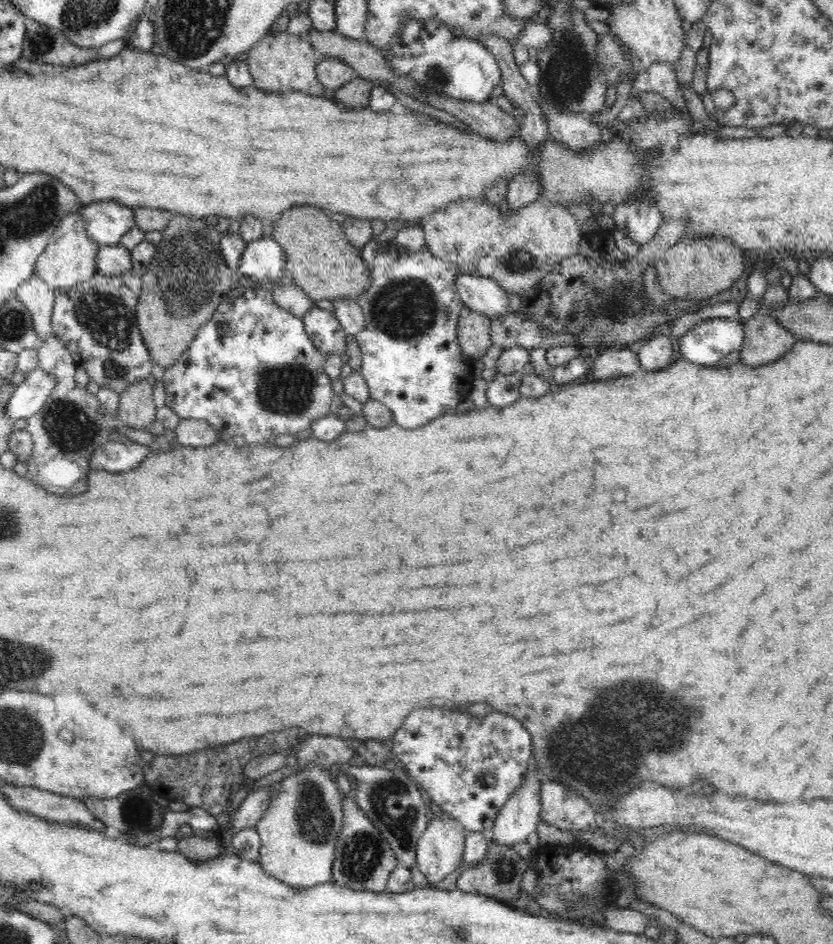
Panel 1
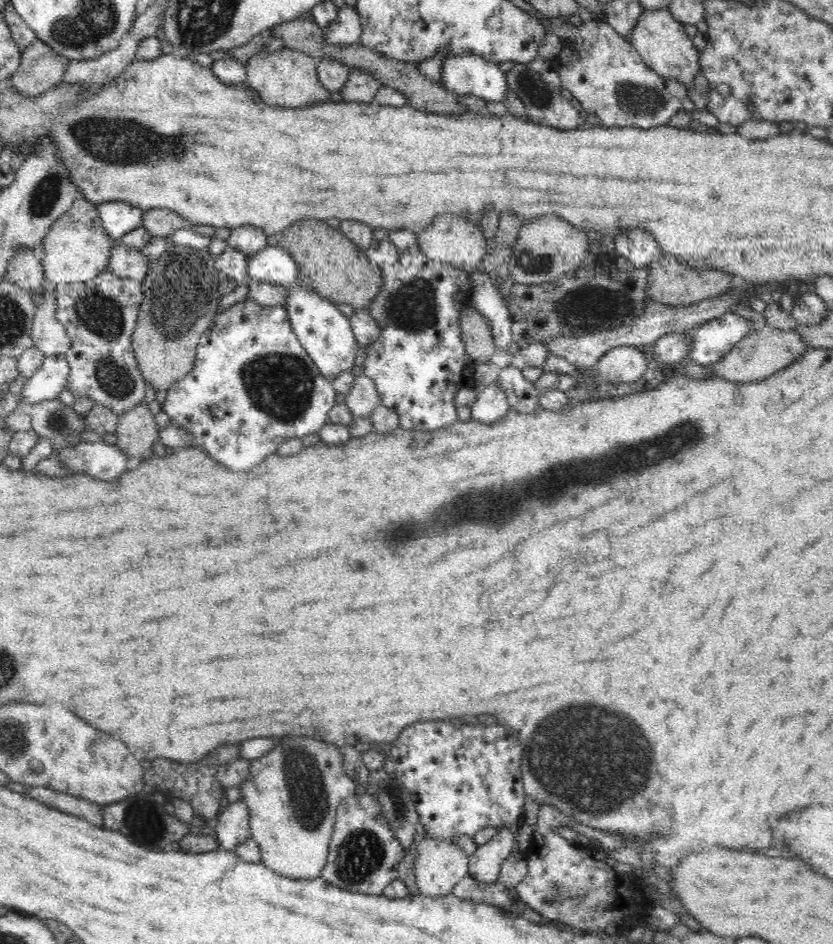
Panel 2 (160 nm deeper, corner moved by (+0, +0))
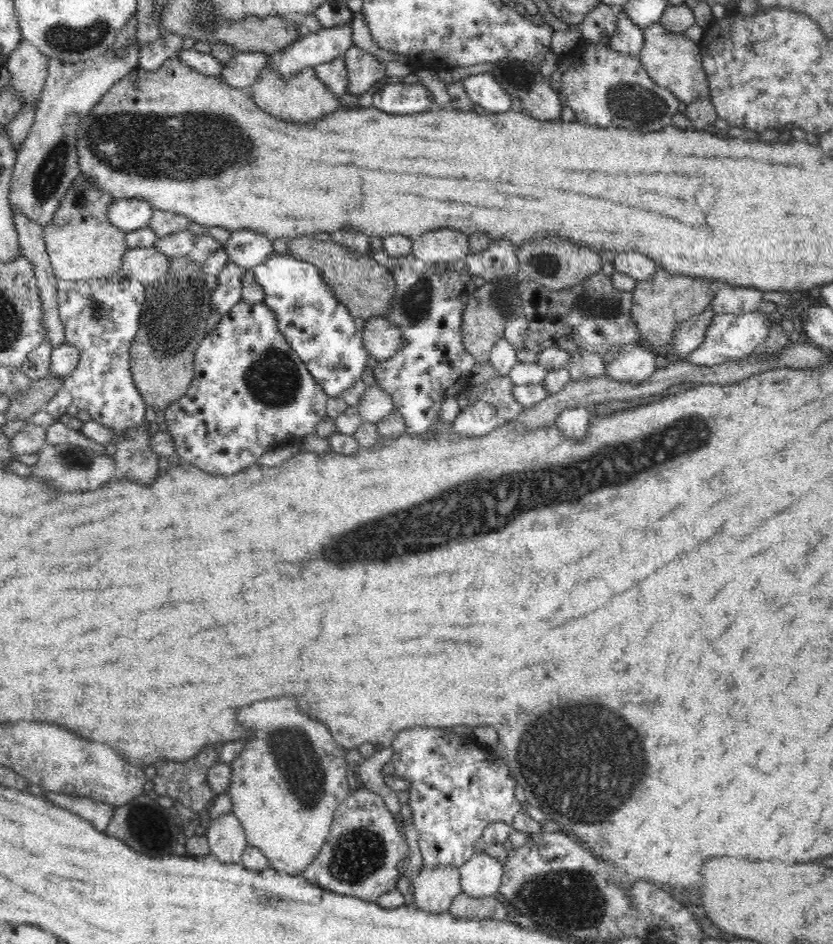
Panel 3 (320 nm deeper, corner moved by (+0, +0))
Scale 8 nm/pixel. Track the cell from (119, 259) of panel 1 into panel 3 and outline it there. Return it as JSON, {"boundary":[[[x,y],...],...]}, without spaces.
{"boundary":[[[156,245],[150,248],[129,248],[122,258],[120,272],[142,284],[154,284],[158,278],[166,276],[170,260]]]}

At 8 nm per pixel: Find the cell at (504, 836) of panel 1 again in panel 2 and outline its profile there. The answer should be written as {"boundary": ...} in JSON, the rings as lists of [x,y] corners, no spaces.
{"boundary":[[[520,822],[514,826],[498,828],[498,834],[487,844],[480,846],[469,856],[469,876],[480,882],[492,884],[500,876],[500,868],[506,857],[517,850],[515,834],[519,831]]]}

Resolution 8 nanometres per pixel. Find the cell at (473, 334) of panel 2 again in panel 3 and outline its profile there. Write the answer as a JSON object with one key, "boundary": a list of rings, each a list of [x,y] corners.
{"boundary":[[[510,279],[485,281],[482,286],[475,287],[462,314],[462,340],[465,349],[475,358],[476,363],[490,363],[494,345],[505,336],[507,317],[510,314],[512,300],[520,300],[518,283]]]}

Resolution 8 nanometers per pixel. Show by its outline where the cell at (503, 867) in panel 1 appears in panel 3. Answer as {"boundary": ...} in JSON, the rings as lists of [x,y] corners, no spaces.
{"boundary":[[[460,892],[460,894],[454,898],[454,902],[452,902],[448,911],[454,918],[506,920],[506,910],[506,906],[498,901],[495,896],[470,898],[463,892]]]}

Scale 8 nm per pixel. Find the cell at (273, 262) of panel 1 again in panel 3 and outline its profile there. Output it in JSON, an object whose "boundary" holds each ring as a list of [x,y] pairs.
{"boundary":[[[275,253],[251,270],[264,289],[263,303],[276,315],[278,330],[330,398],[342,396],[344,390],[362,380],[370,353],[354,325],[354,317],[326,285],[316,265],[288,253]]]}

